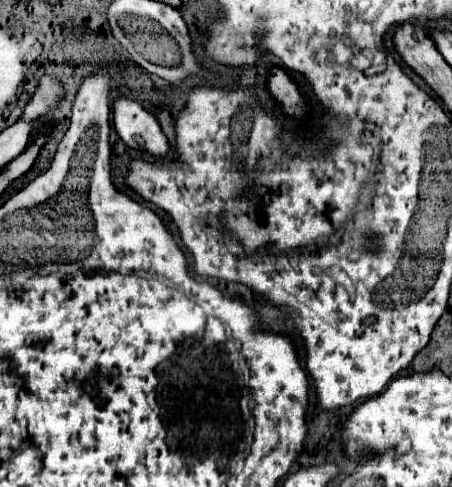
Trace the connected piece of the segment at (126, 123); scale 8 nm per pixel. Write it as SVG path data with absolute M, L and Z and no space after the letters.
M117 100L113 108L113 122L123 142L135 150L149 152L155 158L169 154L169 140L161 130L161 124L143 110L137 102Z

